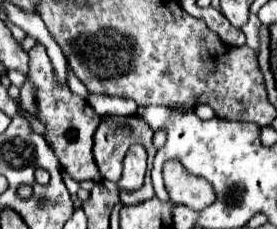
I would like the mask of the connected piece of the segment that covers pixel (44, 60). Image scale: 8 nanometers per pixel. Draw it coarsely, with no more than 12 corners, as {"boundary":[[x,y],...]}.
{"boundary":[[42,43],[30,51],[38,119],[76,181],[100,181],[100,115],[60,83]]}

